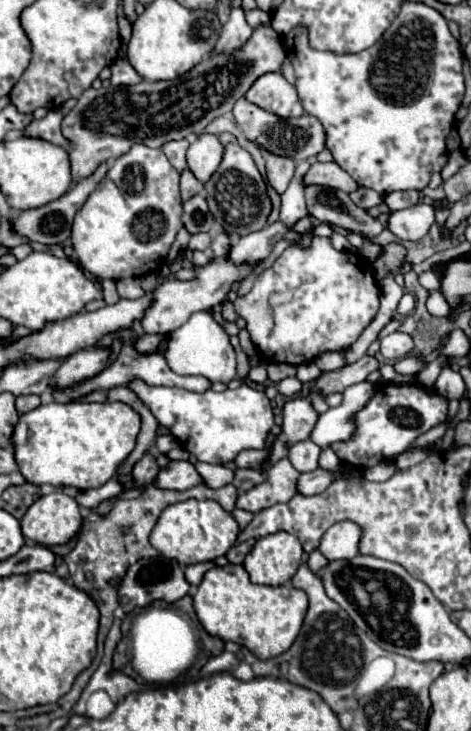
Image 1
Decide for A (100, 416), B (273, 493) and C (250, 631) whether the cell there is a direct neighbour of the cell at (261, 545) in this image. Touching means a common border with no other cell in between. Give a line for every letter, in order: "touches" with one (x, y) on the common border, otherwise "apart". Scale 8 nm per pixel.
A: apart
B: apart
C: touches (261, 584)

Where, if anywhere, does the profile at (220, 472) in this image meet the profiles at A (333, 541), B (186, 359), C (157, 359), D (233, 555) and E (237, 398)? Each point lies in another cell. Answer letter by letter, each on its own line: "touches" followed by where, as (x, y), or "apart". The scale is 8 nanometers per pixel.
A: apart
B: apart
C: apart
D: apart
E: touches (209, 462)

